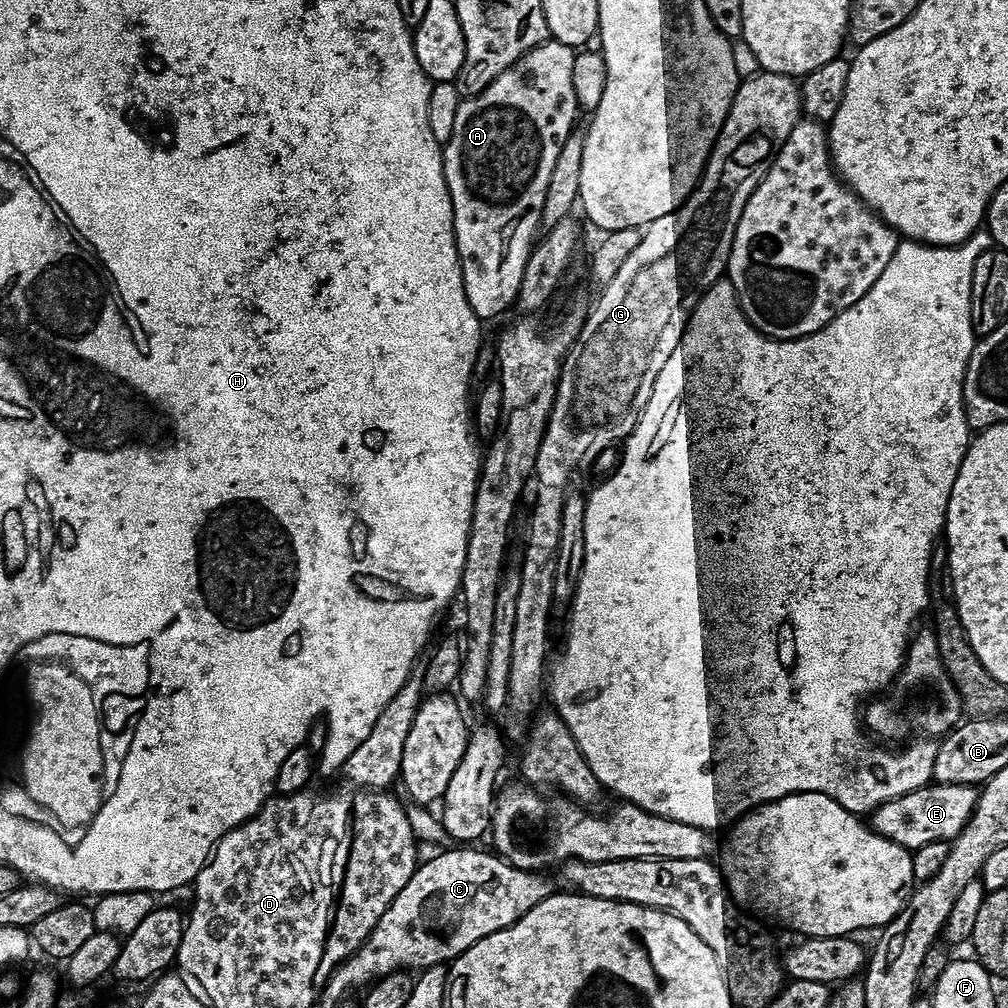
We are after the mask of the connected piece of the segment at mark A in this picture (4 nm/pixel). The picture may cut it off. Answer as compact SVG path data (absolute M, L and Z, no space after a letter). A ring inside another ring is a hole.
M547 39L537 48L531 48L518 62L514 62L502 74L498 74L476 96L461 99L458 106L458 114L454 114L454 134L442 145L444 154L444 173L446 174L446 186L450 190L450 202L454 210L454 234L456 235L456 249L460 255L460 269L464 279L466 290L466 302L470 302L470 310L482 322L488 322L495 316L503 314L507 308L511 309L516 302L518 286L522 284L522 270L526 270L526 262L532 253L532 246L538 236L540 228L540 215L542 214L542 202L546 202L546 185L550 183L550 173L554 170L554 161L558 158L558 150L562 150L562 142L574 130L572 124L576 120L578 105L574 98L574 58L576 52L570 46L554 39Z

